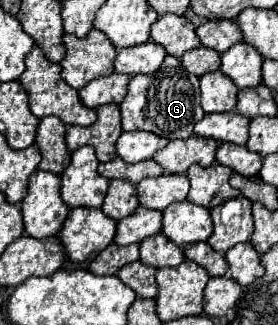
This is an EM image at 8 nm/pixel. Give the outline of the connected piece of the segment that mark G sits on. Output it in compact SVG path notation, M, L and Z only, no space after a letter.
M166 55L158 71L136 75L130 79L128 95L120 103L120 113L122 113L124 131L150 131L170 141L188 139L192 137L192 129L196 121L204 117L204 109L200 105L198 77L188 73L178 57Z

